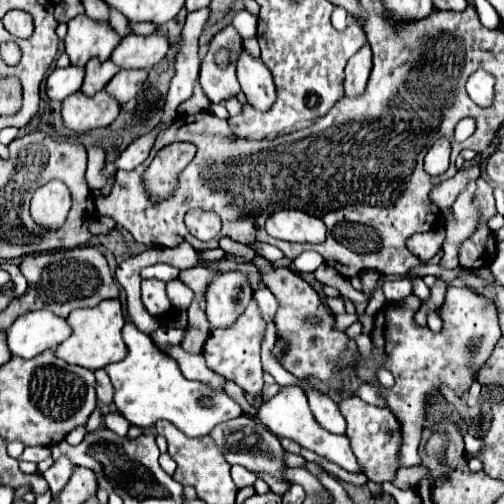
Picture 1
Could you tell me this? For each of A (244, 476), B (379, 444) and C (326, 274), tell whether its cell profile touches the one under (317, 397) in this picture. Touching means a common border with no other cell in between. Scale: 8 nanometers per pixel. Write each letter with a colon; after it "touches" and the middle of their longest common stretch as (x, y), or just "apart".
A: apart
B: touches (342, 416)
C: apart

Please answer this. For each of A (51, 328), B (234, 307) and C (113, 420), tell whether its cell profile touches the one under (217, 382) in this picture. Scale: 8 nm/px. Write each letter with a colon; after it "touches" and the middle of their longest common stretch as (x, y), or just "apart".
A: apart
B: apart
C: apart

